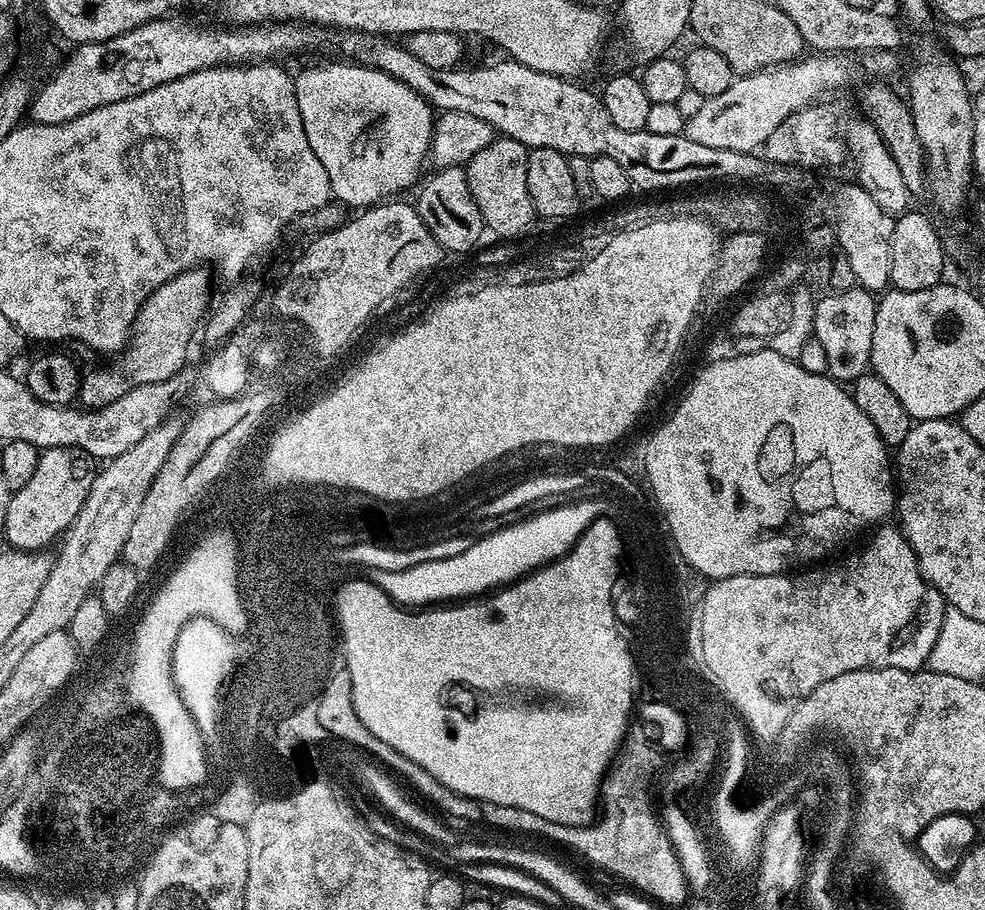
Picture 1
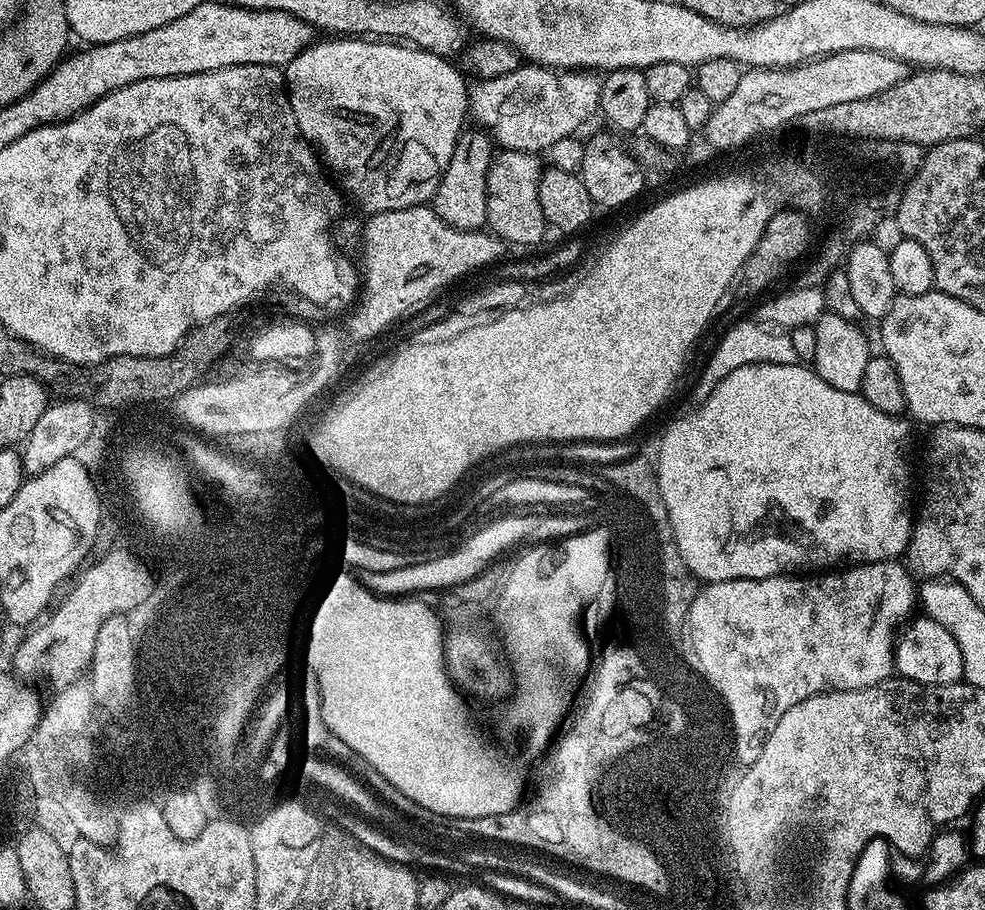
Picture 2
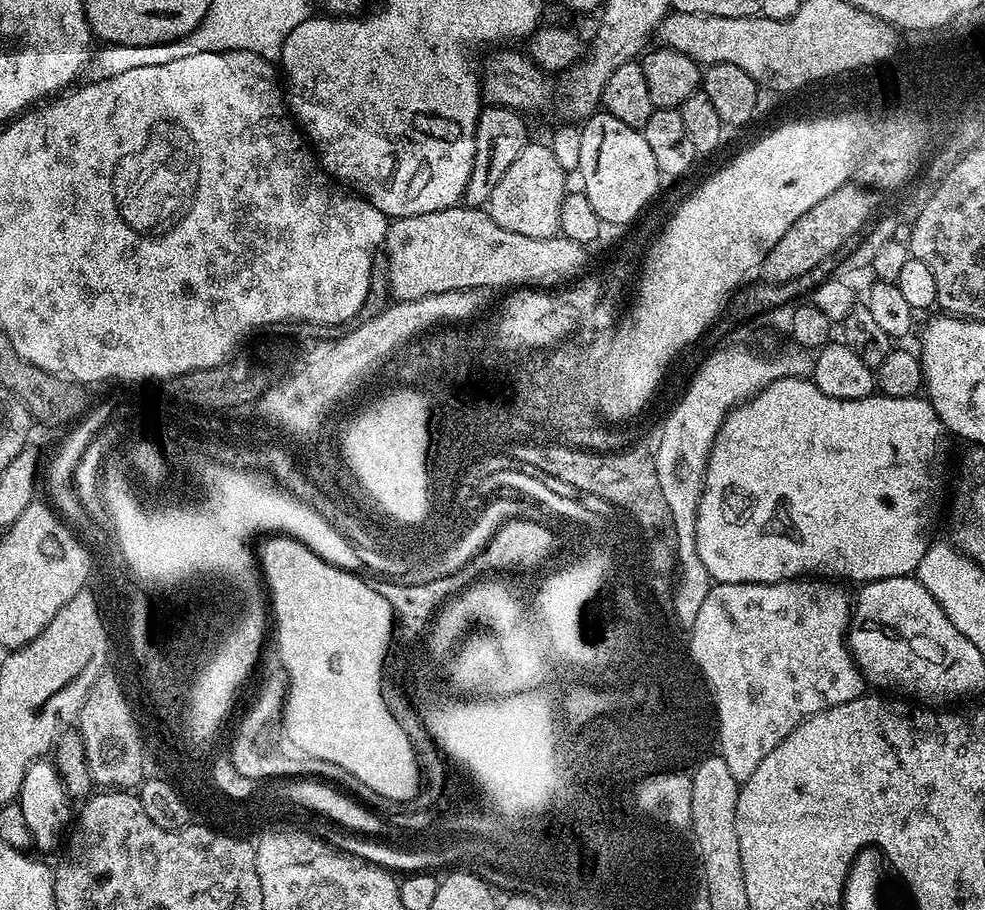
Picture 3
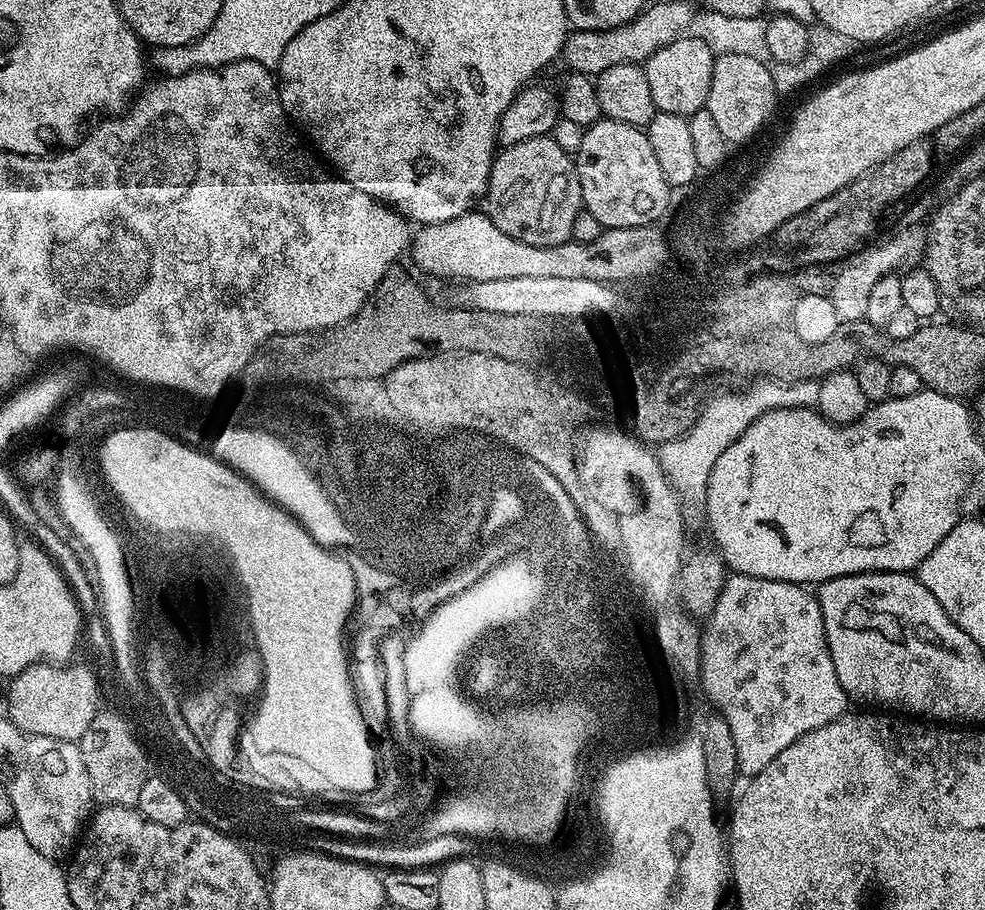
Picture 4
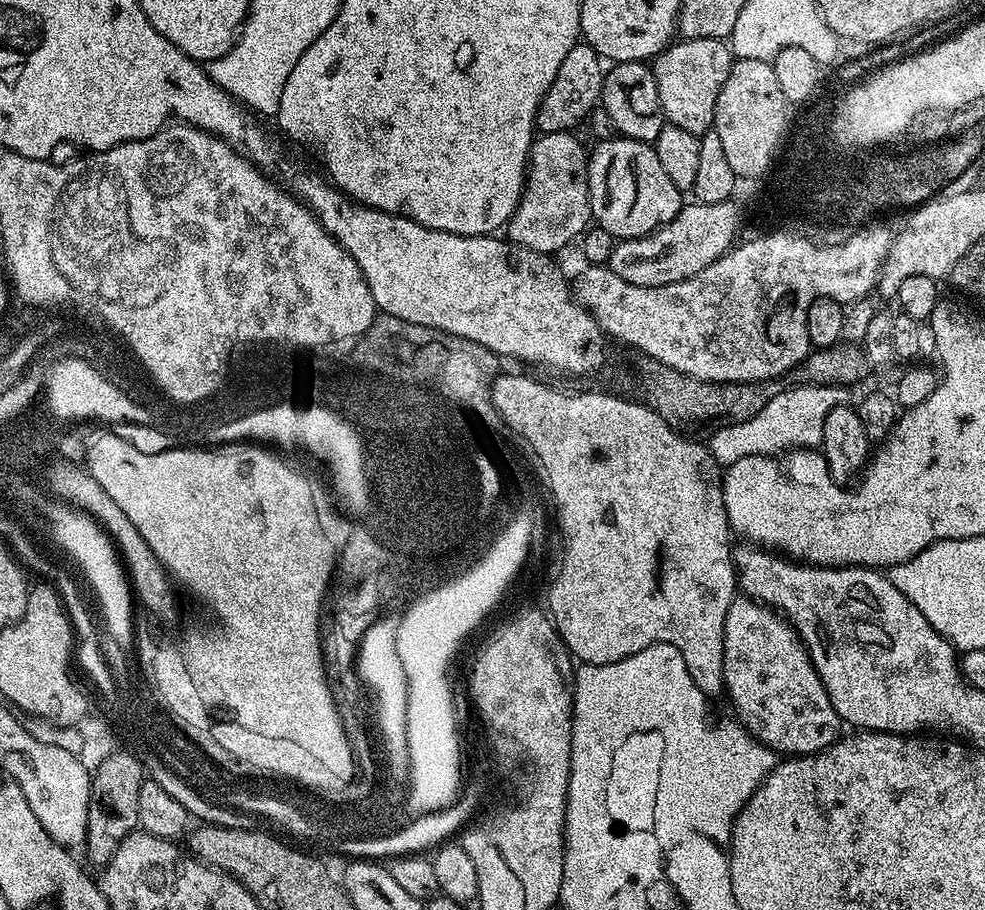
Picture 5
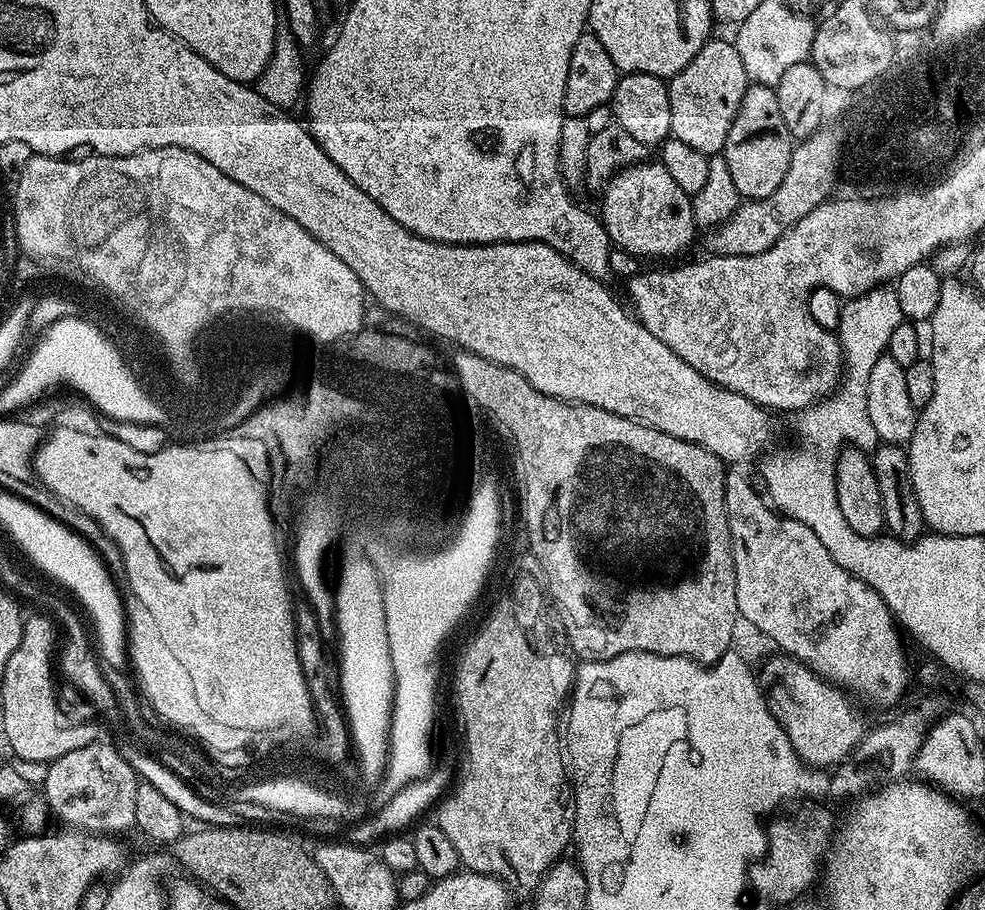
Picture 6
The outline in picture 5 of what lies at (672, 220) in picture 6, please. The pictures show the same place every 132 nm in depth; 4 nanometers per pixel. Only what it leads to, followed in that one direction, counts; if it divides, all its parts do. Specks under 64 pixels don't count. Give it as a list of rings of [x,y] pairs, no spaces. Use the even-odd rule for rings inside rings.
[[[619,134],[610,140],[599,141],[591,149],[588,157],[588,189],[593,221],[617,240],[650,234],[663,224],[670,223],[682,207],[682,190],[674,186],[666,170],[662,170],[655,147]]]

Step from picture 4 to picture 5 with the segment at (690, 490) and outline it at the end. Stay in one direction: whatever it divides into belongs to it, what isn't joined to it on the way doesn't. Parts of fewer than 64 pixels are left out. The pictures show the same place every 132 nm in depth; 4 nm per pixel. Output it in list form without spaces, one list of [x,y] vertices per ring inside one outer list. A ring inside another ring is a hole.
[[[801,383],[796,387],[800,388],[785,387],[774,398],[770,398],[770,402],[766,402],[766,406],[762,406],[762,410],[758,410],[758,414],[754,414],[754,418],[737,424],[725,424],[723,428],[715,429],[711,433],[710,447],[716,463],[727,466],[738,462],[740,456],[770,456],[783,453],[788,449],[815,449],[822,438],[822,426],[826,426],[826,414],[830,414],[830,410],[834,410],[834,406],[845,403],[845,389],[834,384]]]

